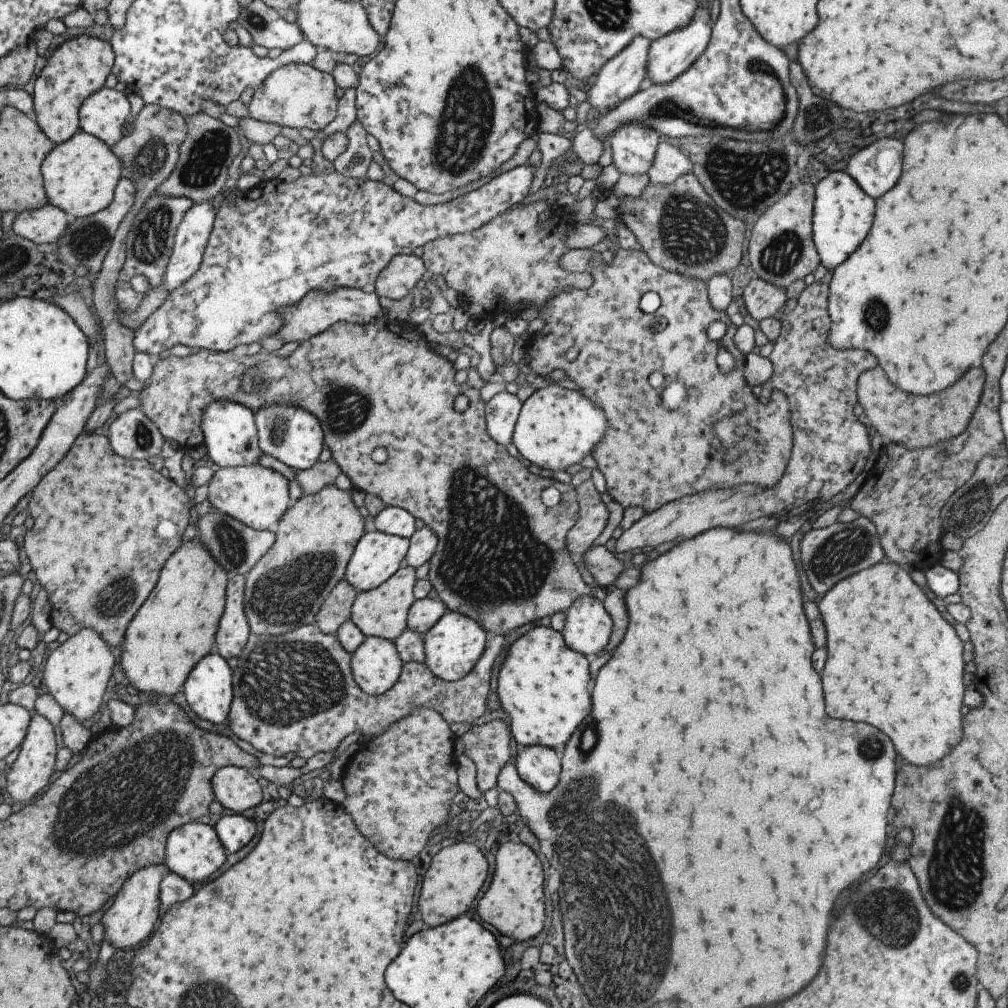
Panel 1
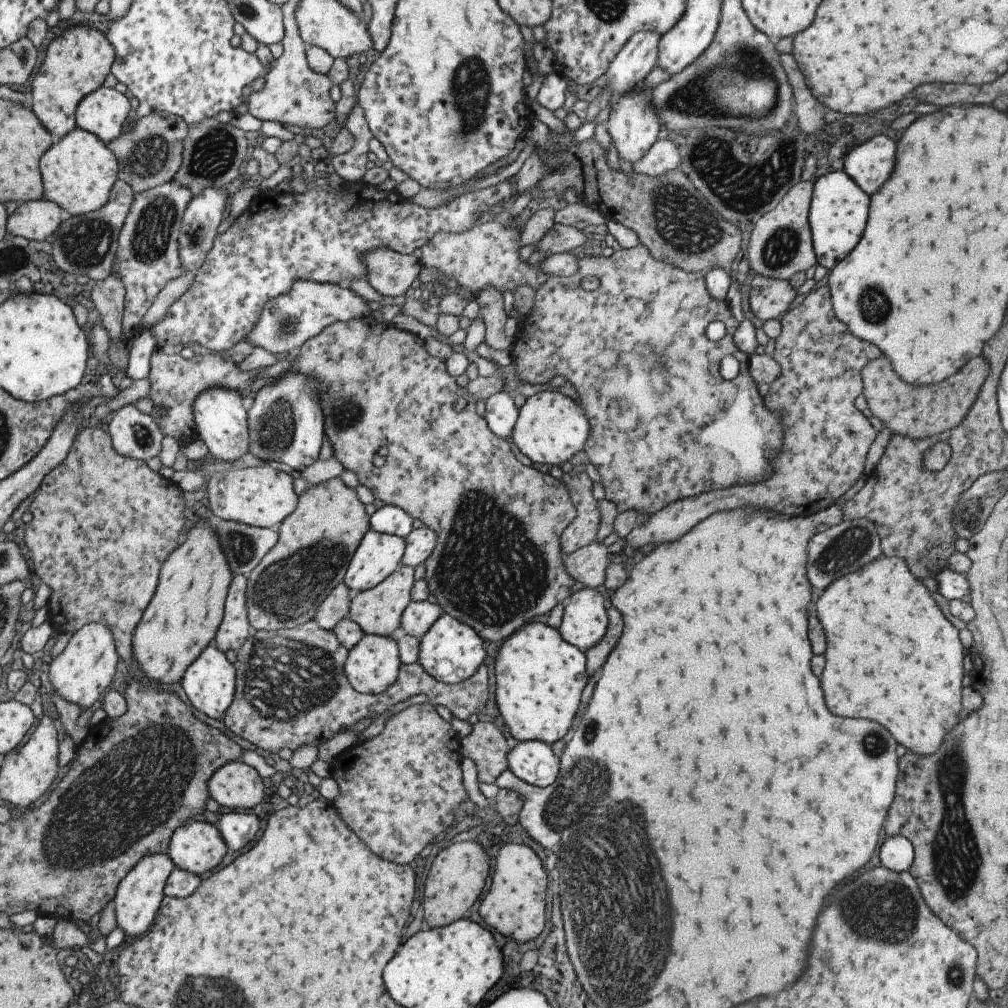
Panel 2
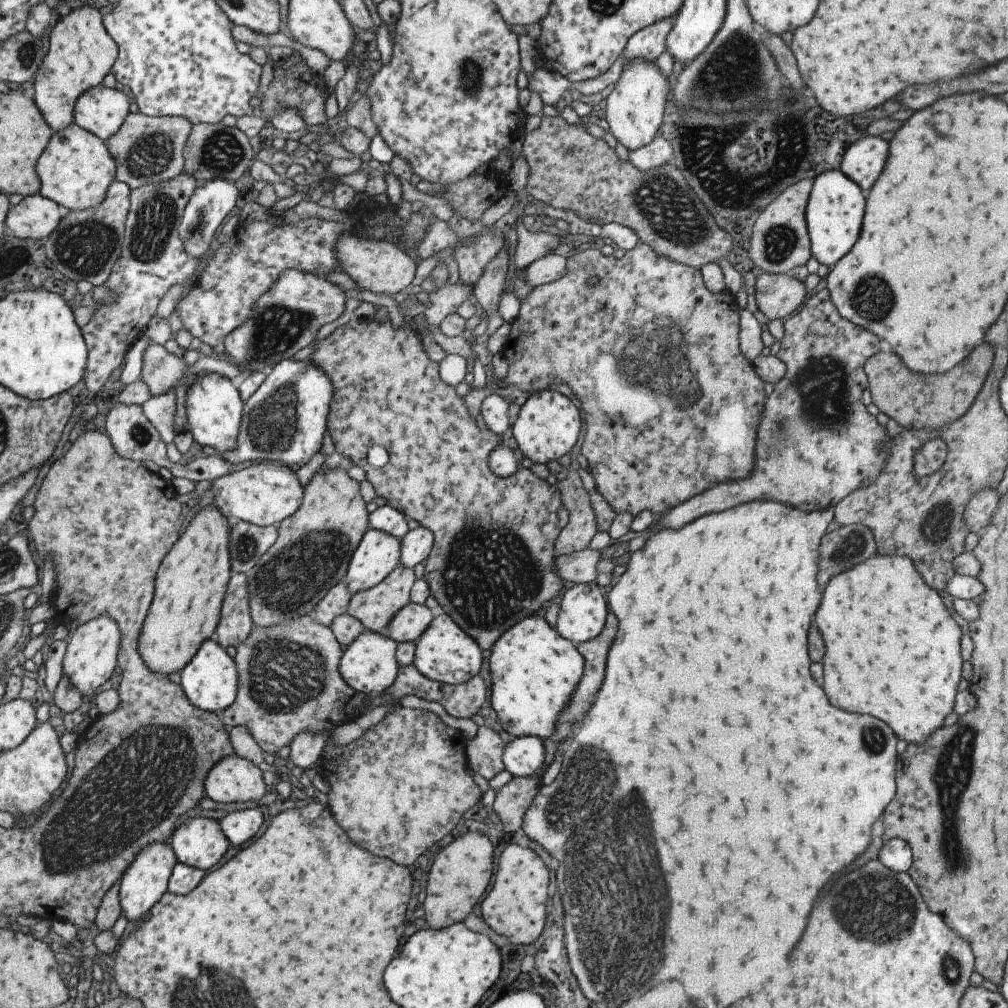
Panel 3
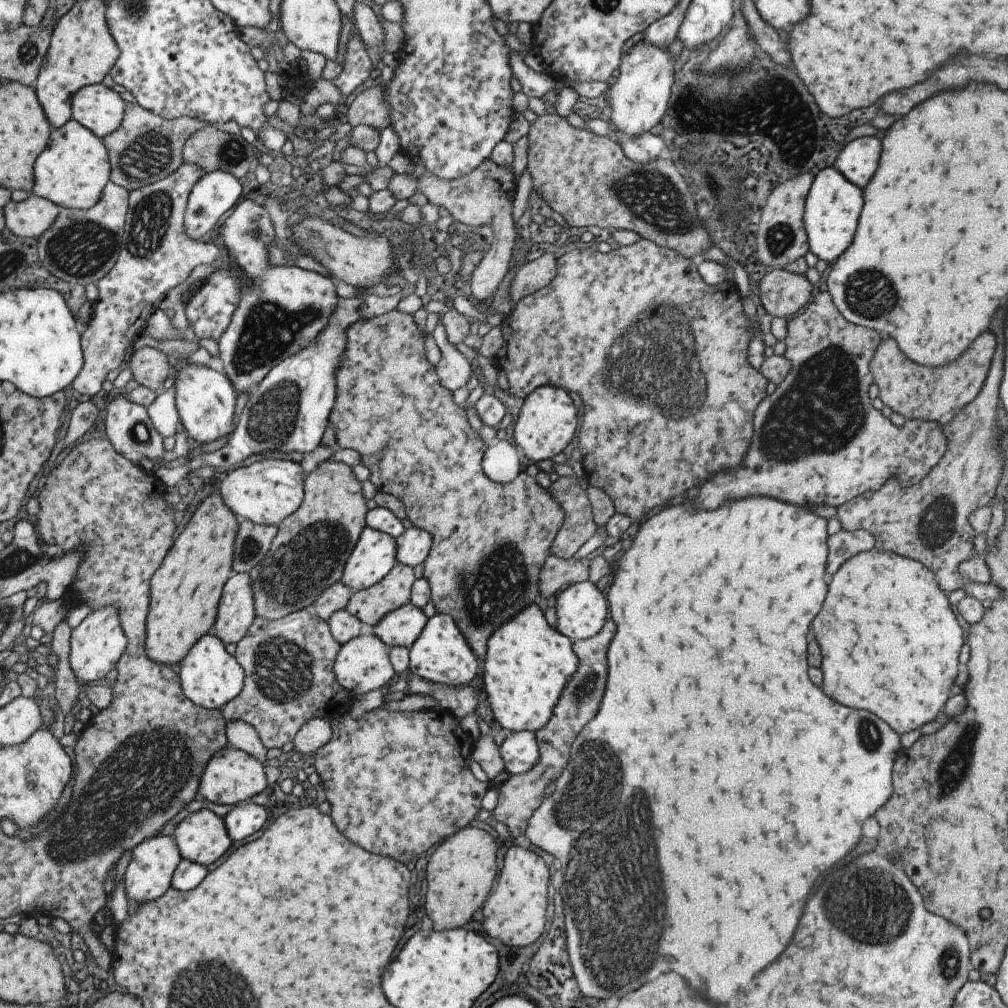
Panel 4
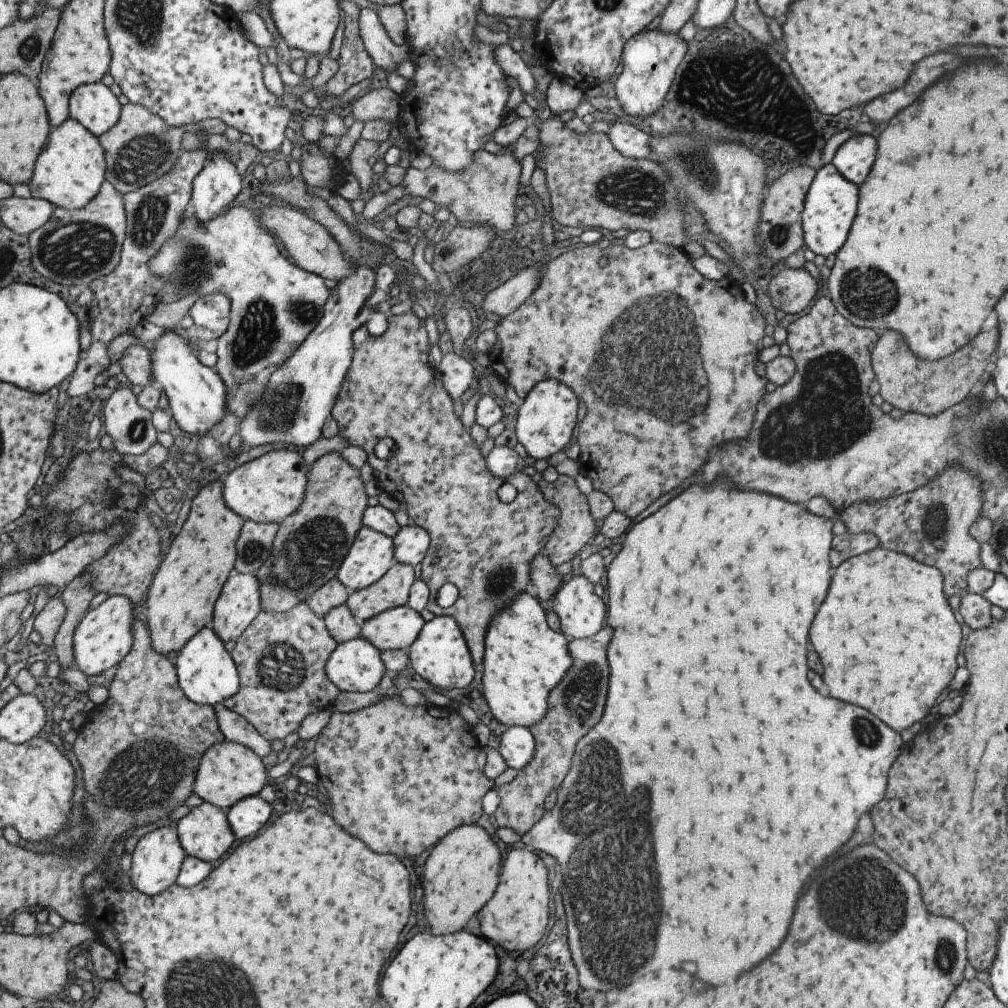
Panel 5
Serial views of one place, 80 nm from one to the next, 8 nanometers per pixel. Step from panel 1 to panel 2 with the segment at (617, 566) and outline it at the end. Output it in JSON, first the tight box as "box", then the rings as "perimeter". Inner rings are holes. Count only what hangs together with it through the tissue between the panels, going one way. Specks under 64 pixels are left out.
{"box":[563,543,608,589],"perimeter":[[[589,543],[572,553],[563,554],[563,570],[574,580],[575,586],[602,589],[608,557],[606,546]]]}

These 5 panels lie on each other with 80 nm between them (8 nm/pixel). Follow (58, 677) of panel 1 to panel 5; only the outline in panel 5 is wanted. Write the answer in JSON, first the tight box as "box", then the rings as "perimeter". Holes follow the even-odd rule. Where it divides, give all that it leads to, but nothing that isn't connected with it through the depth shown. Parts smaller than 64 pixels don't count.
{"box":[72,595,134,676],"perimeter":[[[109,595],[95,608],[89,609],[78,620],[72,634],[73,665],[89,676],[97,674],[123,658],[132,645],[134,606],[131,600],[121,595]]]}

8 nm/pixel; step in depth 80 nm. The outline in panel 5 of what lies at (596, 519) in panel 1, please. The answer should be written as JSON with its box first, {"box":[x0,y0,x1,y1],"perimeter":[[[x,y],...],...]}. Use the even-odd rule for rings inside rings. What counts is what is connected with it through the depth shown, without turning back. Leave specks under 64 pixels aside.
{"box":[536,475,597,566],"perimeter":[[[557,475],[553,482],[547,482],[544,479],[536,482],[536,487],[542,494],[542,497],[558,508],[560,515],[556,522],[553,532],[547,537],[541,552],[547,557],[547,560],[554,566],[559,566],[567,560],[571,560],[584,544],[597,540],[595,534],[595,523],[588,509],[588,500],[575,486],[573,477],[567,475]]]}

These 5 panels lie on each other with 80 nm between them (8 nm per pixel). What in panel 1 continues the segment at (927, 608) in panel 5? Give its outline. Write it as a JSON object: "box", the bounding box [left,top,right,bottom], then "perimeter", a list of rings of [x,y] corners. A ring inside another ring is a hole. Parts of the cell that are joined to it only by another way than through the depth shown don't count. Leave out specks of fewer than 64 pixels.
{"box":[817,560,963,765],"perimeter":[[[881,560],[825,592],[817,610],[827,634],[827,660],[821,672],[825,712],[831,718],[869,722],[889,736],[897,754],[912,765],[930,765],[951,750],[959,736],[959,704],[963,696],[961,642],[955,630],[913,582],[908,570]]]}

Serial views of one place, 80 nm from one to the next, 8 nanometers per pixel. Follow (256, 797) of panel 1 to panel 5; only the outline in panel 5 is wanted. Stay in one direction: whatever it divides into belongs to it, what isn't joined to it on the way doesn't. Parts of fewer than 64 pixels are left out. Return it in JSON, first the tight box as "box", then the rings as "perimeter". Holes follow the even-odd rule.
{"box":[191,739,266,808],"perimeter":[[[223,739],[211,745],[202,754],[194,772],[191,790],[206,803],[219,808],[229,808],[242,798],[255,796],[263,788],[266,780],[265,765],[261,763],[261,758],[247,746]]]}

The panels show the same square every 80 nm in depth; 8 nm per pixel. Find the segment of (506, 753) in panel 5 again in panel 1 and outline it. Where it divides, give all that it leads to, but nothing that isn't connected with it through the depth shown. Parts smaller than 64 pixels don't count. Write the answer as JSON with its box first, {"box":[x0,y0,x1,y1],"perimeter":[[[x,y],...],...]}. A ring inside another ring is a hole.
{"box":[511,745,560,793],"perimeter":[[[541,745],[518,747],[511,762],[519,778],[538,793],[548,793],[558,783],[560,759],[552,748]]]}

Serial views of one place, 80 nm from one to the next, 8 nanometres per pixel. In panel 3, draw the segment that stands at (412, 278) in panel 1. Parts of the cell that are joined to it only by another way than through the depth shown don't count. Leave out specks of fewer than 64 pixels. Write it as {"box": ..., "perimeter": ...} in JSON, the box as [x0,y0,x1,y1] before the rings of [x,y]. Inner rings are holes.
{"box":[334,233,417,294],"perimeter":[[[341,233],[334,244],[336,261],[353,282],[362,290],[391,294],[409,287],[417,261],[408,257],[397,245],[387,239],[372,239]]]}

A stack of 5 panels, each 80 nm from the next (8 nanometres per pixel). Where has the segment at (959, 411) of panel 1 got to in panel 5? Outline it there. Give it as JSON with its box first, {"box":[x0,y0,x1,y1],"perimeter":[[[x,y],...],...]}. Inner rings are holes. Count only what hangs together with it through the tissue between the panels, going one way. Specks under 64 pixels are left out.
{"box":[870,328,997,414],"perimeter":[[[997,328],[979,332],[973,340],[969,340],[963,348],[955,350],[951,356],[945,356],[935,362],[927,362],[909,354],[903,338],[893,330],[885,330],[876,338],[870,350],[870,365],[874,378],[879,384],[878,394],[891,406],[905,410],[915,410],[921,414],[937,414],[947,406],[974,394],[984,378],[985,364],[989,362],[997,344]]]}

